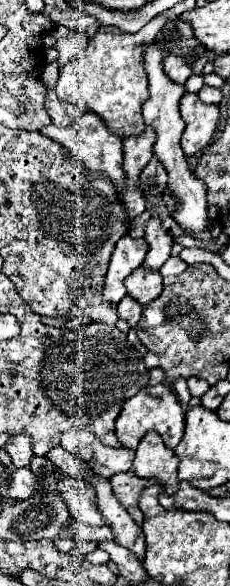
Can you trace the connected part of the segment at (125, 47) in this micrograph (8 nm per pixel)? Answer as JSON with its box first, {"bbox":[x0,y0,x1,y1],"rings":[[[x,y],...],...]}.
{"bbox":[56,16,162,136],"rings":[[[162,16],[146,24],[136,34],[126,34],[116,26],[100,26],[98,32],[88,40],[88,46],[76,54],[66,66],[60,66],[60,78],[56,84],[56,94],[62,102],[72,104],[72,84],[82,84],[80,98],[86,108],[98,114],[108,130],[116,136],[132,136],[144,130],[142,104],[148,98],[148,76],[144,70],[144,50],[142,44],[152,40],[162,26]]]}

